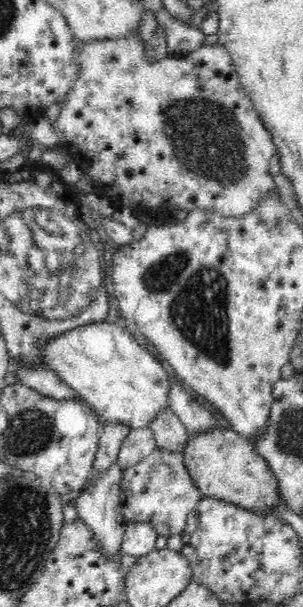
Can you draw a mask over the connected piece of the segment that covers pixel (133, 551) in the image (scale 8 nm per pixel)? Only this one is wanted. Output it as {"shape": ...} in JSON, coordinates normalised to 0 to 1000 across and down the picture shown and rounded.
{"shape":[[[419,860],[416,875],[403,886],[403,909],[432,916],[479,916],[512,906],[512,891],[521,885],[512,868],[488,860]]]}

